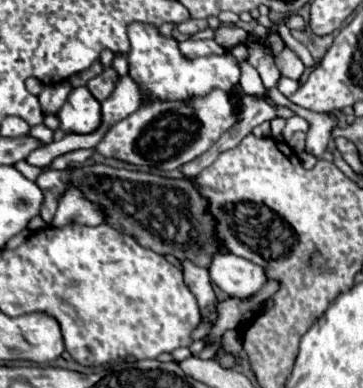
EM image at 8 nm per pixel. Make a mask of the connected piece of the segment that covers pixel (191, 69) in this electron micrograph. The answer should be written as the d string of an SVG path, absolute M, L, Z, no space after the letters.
M131 22L127 26L131 50L127 54L129 62L129 76L137 82L141 90L141 104L149 104L153 100L175 102L175 100L191 100L195 96L205 96L209 90L225 90L229 100L233 102L233 110L241 112L241 98L235 94L235 86L241 78L241 62L247 60L249 52L245 44L235 44L227 48L223 54L209 54L187 58L179 48L175 48L175 38L161 36L159 28L145 22Z

